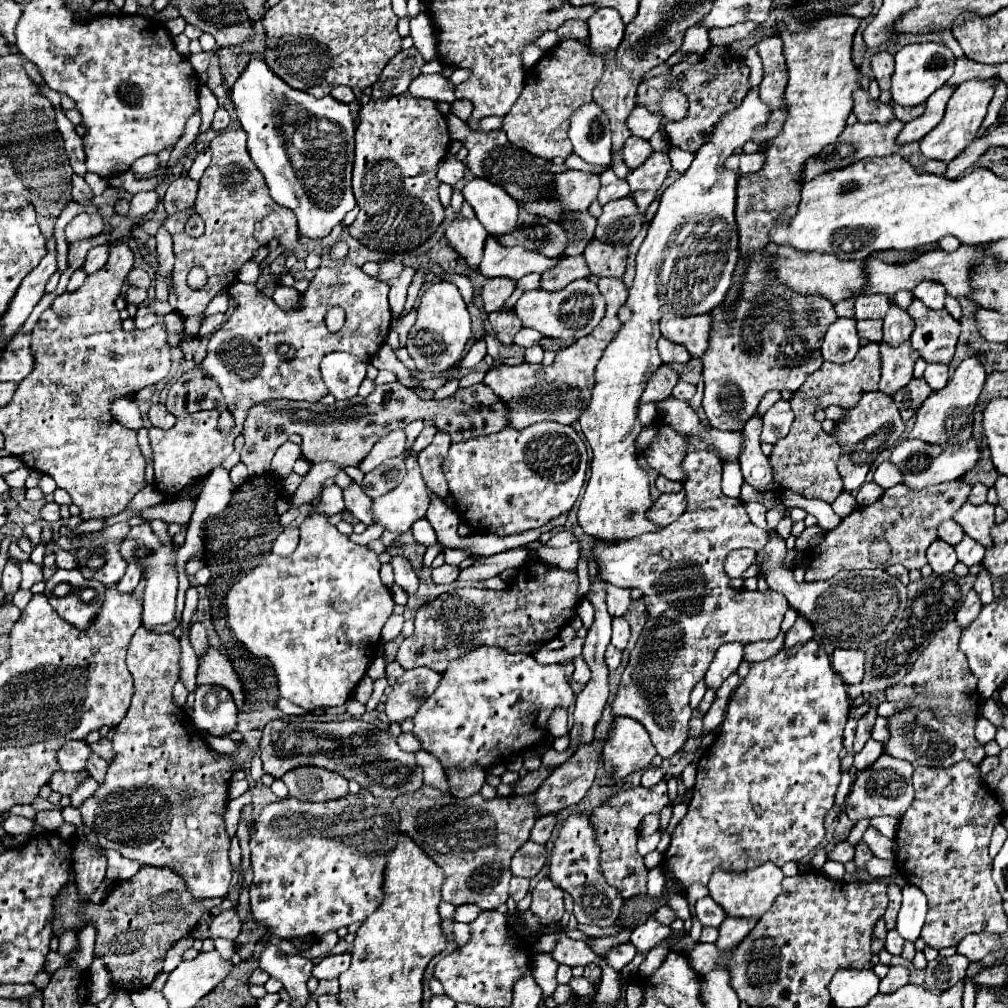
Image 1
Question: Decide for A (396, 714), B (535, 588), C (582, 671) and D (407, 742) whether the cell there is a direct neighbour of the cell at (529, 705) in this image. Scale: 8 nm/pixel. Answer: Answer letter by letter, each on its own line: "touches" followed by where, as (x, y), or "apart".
A: touches (428, 696)
B: touches (488, 645)
C: touches (573, 669)
D: touches (416, 739)

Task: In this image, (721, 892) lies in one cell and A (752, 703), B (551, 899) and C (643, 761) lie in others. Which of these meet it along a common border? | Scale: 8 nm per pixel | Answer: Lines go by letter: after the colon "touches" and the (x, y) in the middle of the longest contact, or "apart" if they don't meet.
A: touches (743, 871)
B: apart
C: apart

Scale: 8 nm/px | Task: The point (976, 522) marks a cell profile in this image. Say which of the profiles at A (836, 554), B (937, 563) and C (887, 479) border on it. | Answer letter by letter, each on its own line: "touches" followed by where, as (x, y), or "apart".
A: touches (959, 509)
B: apart
C: apart

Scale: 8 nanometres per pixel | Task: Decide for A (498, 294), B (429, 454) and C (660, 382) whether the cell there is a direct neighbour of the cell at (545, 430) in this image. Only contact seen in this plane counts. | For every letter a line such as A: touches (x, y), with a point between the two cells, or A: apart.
A: apart
B: touches (442, 470)
C: apart

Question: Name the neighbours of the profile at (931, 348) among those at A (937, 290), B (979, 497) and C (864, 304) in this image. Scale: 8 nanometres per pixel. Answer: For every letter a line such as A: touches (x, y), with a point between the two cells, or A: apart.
A: touches (928, 306)
B: apart
C: apart

